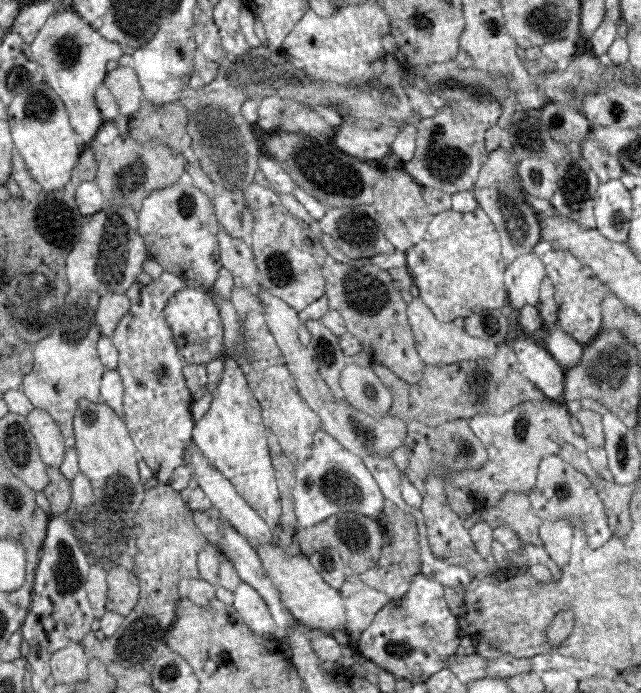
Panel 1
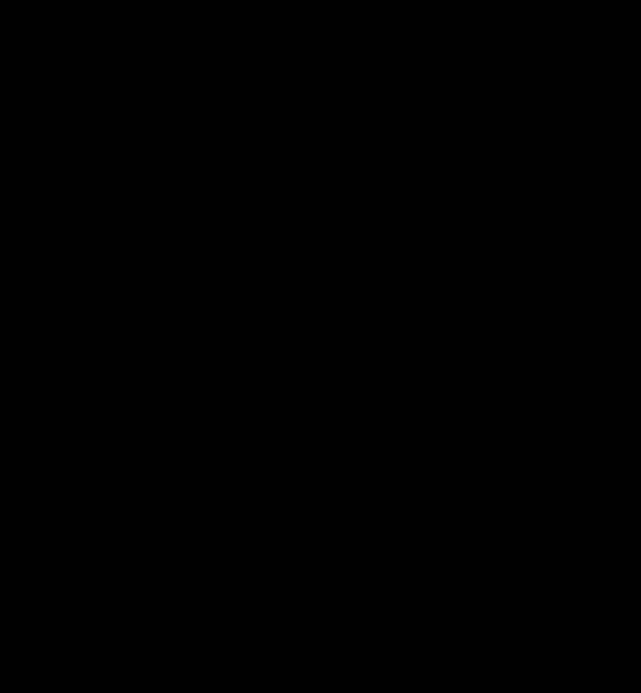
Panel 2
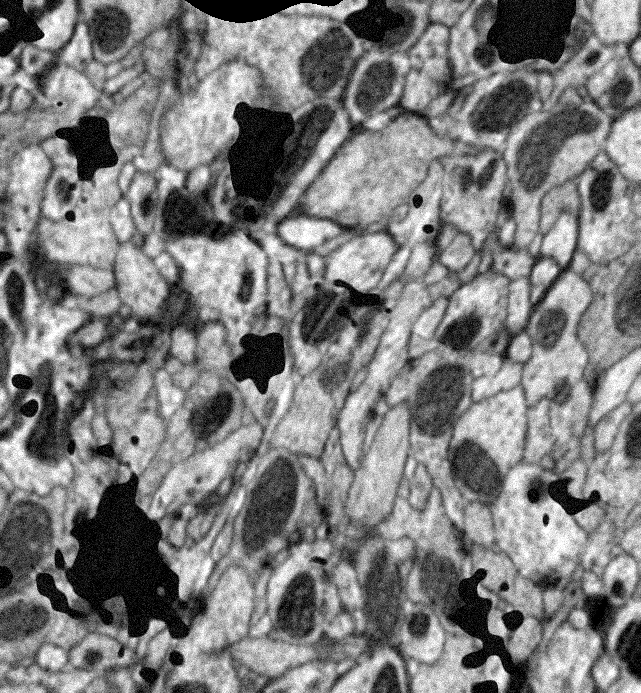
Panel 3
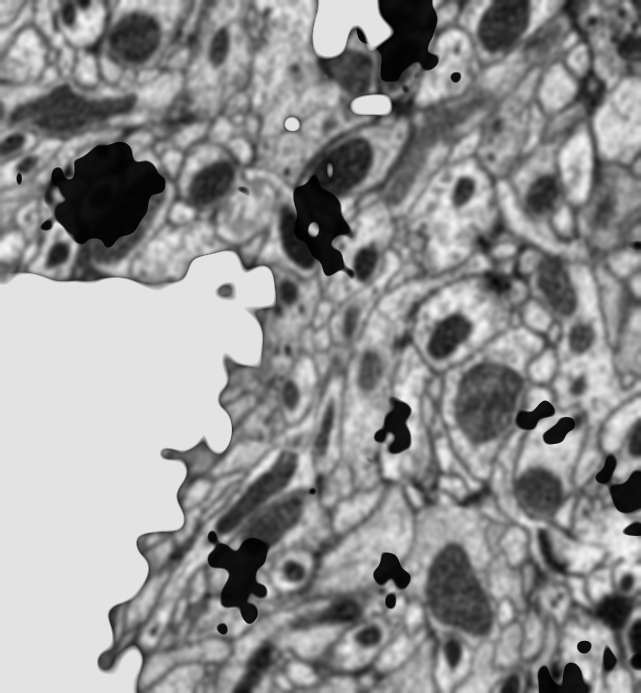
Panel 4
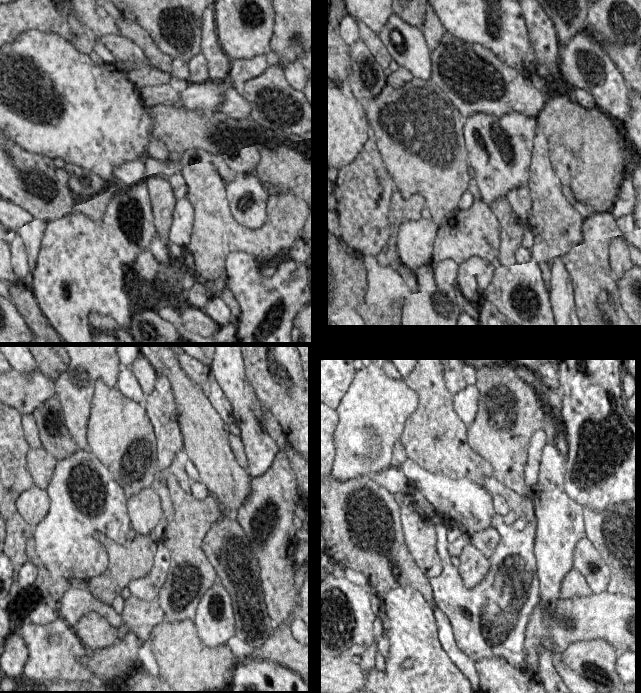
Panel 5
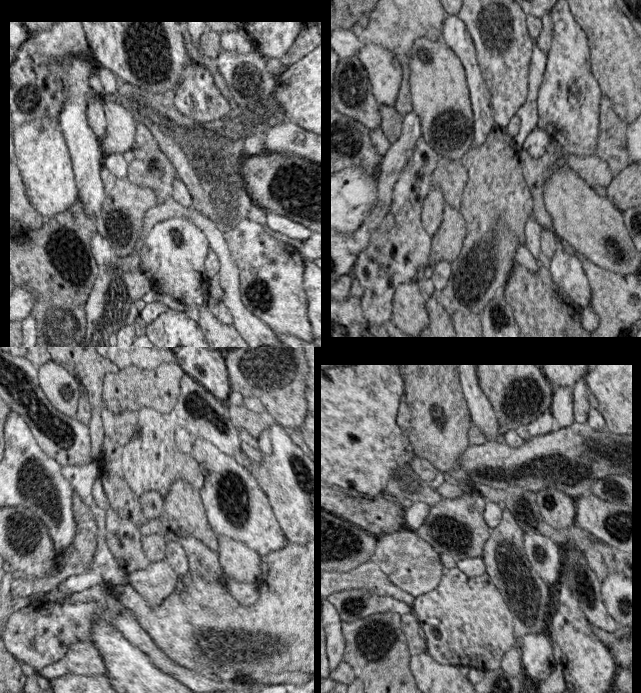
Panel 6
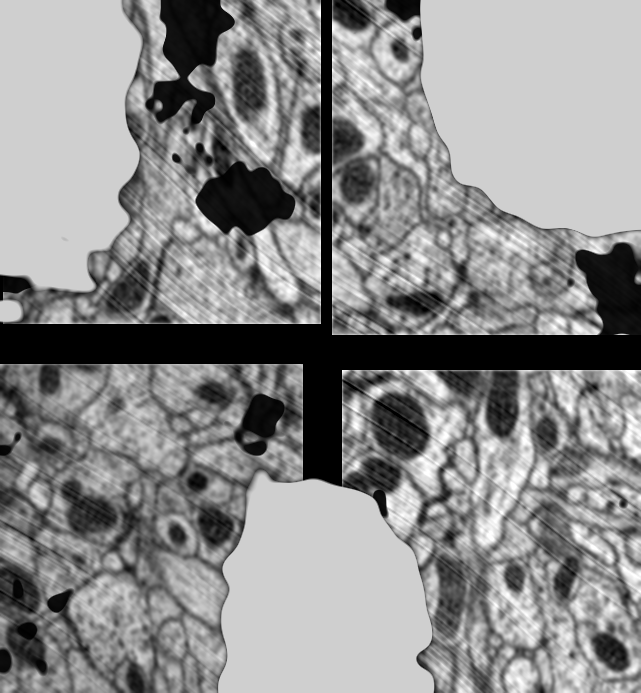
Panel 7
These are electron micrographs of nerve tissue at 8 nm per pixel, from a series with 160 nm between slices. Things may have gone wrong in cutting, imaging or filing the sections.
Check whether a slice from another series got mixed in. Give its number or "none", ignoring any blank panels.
none

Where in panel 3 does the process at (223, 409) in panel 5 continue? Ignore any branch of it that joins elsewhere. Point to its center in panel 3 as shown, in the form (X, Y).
(433, 382)

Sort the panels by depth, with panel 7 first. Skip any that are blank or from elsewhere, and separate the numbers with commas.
7, 1, 6, 4, 3, 5

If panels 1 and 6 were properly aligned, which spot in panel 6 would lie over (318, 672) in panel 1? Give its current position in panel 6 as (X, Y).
(622, 326)

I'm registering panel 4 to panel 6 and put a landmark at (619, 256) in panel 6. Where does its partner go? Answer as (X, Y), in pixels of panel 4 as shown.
(311, 593)

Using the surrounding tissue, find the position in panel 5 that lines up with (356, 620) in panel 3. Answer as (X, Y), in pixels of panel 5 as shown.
(275, 616)

